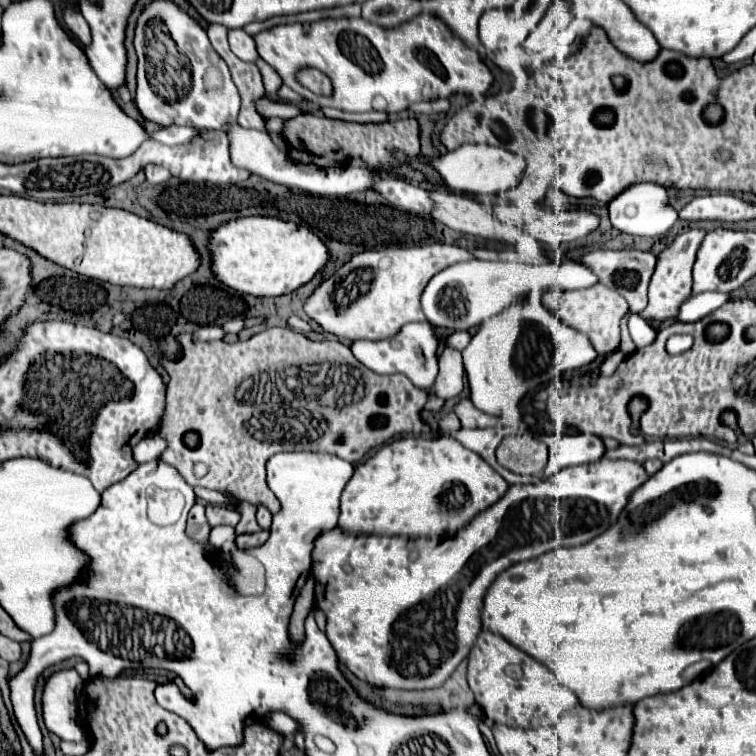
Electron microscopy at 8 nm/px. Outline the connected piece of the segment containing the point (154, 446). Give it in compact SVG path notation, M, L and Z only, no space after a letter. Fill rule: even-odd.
M147 434L135 448L133 448L133 458L139 464L145 464L149 460L159 458L159 454L167 448L167 442L159 434Z

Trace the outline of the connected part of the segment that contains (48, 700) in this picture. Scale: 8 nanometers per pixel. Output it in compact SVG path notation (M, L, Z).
M63 670L45 680L43 686L43 718L49 732L61 740L79 742L79 710L77 694L81 690L81 678L75 670Z

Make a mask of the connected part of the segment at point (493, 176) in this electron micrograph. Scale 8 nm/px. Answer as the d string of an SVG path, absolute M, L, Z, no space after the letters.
M463 144L435 158L423 158L427 166L437 170L449 188L473 194L499 194L519 184L525 172L525 158L489 144Z

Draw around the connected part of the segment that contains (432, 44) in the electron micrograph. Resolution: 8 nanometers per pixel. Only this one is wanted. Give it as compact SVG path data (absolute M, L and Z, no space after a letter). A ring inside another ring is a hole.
M421 14L403 26L395 30L385 30L381 26L375 26L371 22L365 22L363 18L329 18L309 24L289 24L289 26L275 26L271 30L265 30L255 36L257 52L259 56L275 68L275 72L281 76L283 84L301 94L305 100L347 112L369 112L369 110L385 110L385 112L403 112L413 102L421 100L439 100L449 98L451 94L483 94L489 90L493 76L489 68L483 64L477 52L469 50L461 40L457 40L451 30L435 16ZM311 66L321 70L325 76L329 76L333 84L331 96L319 96L303 88L295 80L297 68Z

